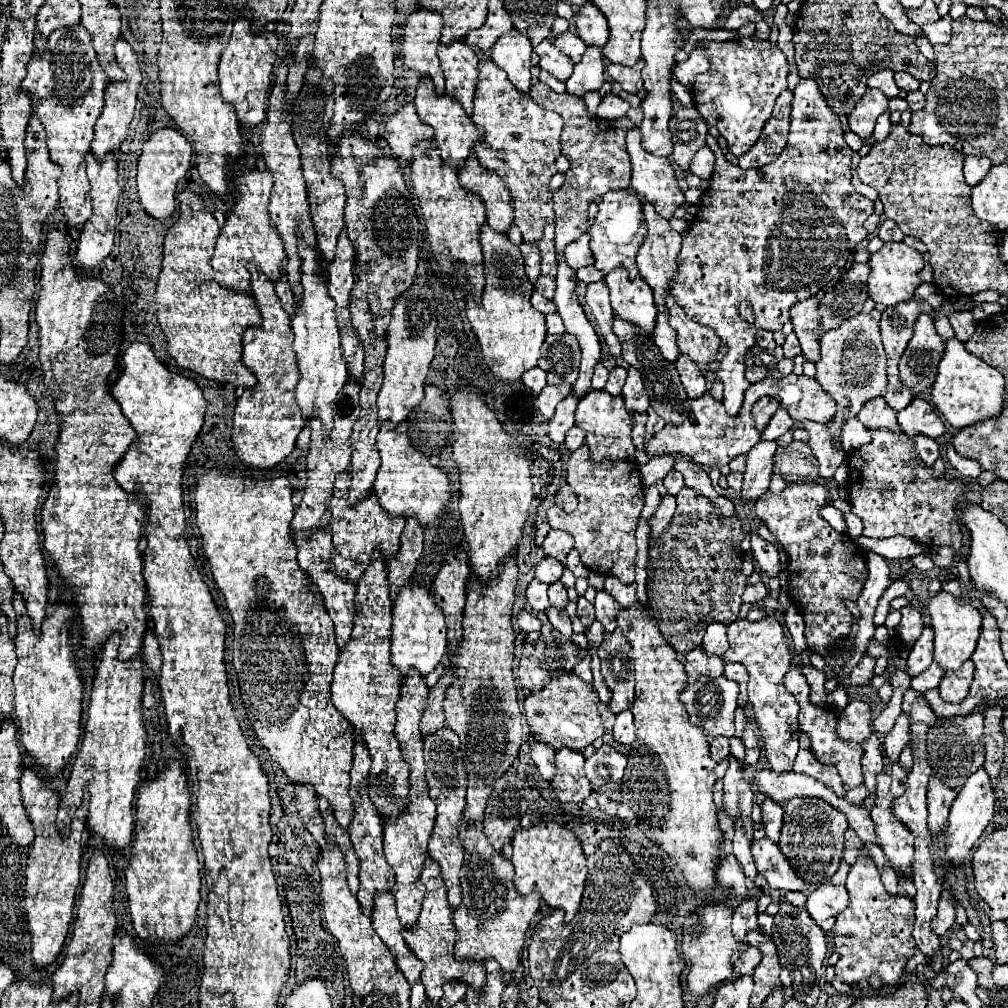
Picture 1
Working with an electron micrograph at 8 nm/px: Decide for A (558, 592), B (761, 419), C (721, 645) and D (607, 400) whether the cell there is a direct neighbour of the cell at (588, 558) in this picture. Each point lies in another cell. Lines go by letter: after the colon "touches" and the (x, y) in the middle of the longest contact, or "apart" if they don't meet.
A: apart
B: apart
C: apart
D: touches (606, 459)

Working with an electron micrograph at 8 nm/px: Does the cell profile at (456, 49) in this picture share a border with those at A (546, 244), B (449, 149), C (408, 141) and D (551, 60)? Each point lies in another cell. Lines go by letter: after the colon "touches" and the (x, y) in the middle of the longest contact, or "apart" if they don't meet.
A: apart
B: touches (459, 103)
C: apart
D: apart

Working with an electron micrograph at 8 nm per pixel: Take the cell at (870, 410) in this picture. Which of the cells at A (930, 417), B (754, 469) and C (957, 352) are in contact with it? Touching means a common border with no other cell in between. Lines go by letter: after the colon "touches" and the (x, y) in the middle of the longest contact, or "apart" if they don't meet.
A: touches (898, 423)
B: apart
C: apart

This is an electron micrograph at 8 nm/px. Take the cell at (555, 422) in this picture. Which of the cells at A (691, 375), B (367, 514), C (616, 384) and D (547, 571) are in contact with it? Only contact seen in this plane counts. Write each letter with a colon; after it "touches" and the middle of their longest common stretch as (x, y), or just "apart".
A: apart
B: apart
C: apart
D: apart

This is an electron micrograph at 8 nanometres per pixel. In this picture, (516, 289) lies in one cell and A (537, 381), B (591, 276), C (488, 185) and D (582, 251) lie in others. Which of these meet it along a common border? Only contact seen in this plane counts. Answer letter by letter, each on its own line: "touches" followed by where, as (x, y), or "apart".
A: touches (526, 371)
B: apart
C: touches (493, 228)
D: apart

